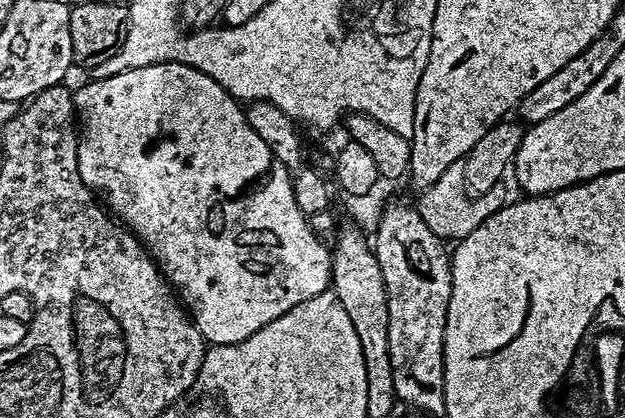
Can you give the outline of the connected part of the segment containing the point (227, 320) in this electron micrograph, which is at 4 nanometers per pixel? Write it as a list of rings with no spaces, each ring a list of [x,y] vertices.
[[[150,63],[129,69],[125,73],[117,73],[113,77],[91,79],[80,91],[74,92],[74,97],[77,123],[81,128],[77,149],[77,169],[81,173],[81,181],[85,181],[88,189],[94,191],[106,204],[116,220],[126,224],[139,238],[139,242],[159,266],[164,279],[177,292],[178,298],[185,301],[191,320],[208,344],[221,346],[245,341],[262,326],[269,325],[294,306],[301,305],[330,288],[331,251],[328,244],[326,247],[323,244],[326,242],[313,233],[308,216],[297,209],[297,197],[293,197],[291,188],[292,172],[284,167],[280,159],[276,159],[269,145],[265,145],[265,141],[261,141],[261,137],[253,133],[253,129],[247,124],[247,112],[240,100],[234,99],[224,87],[217,85],[213,77],[184,63]]]

